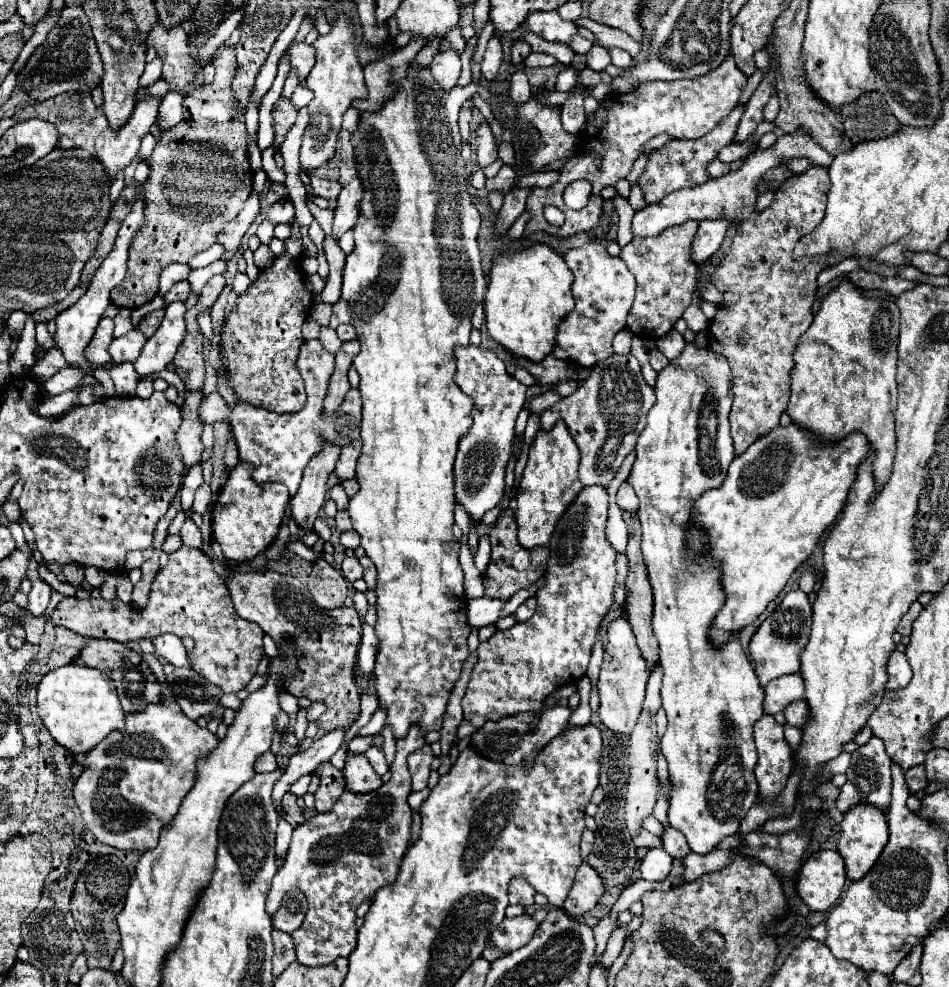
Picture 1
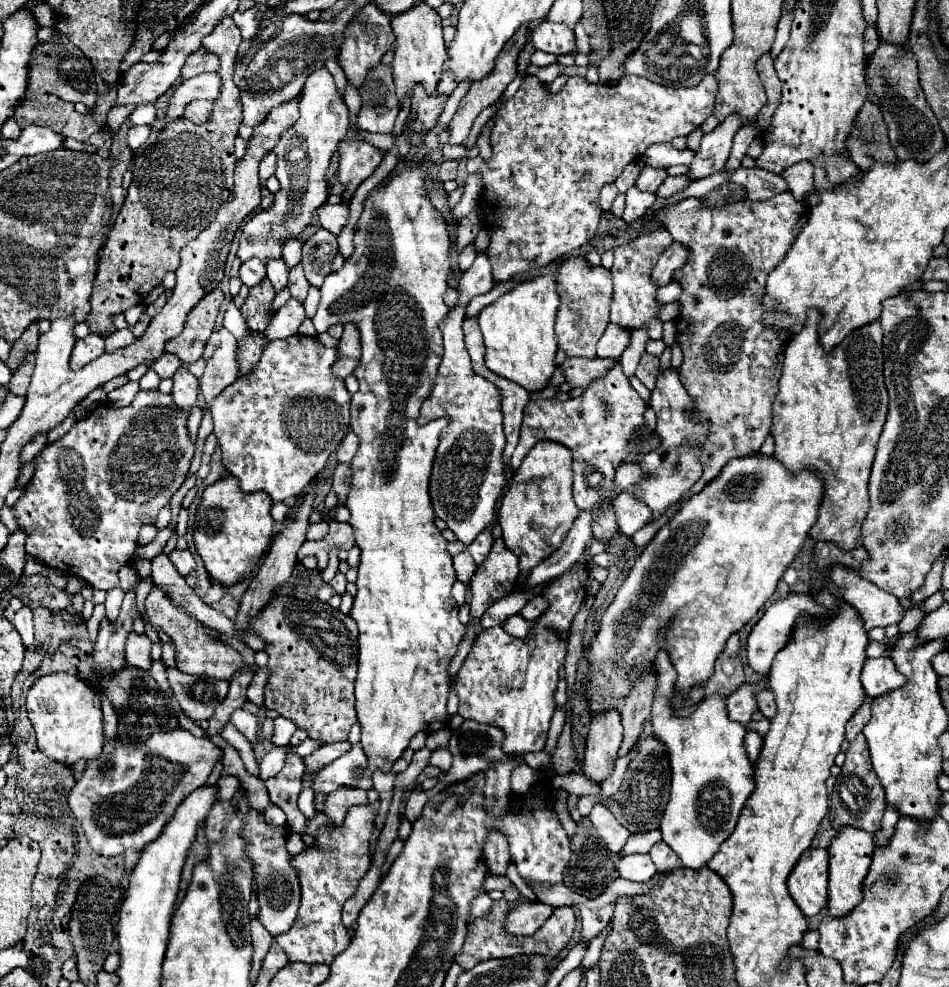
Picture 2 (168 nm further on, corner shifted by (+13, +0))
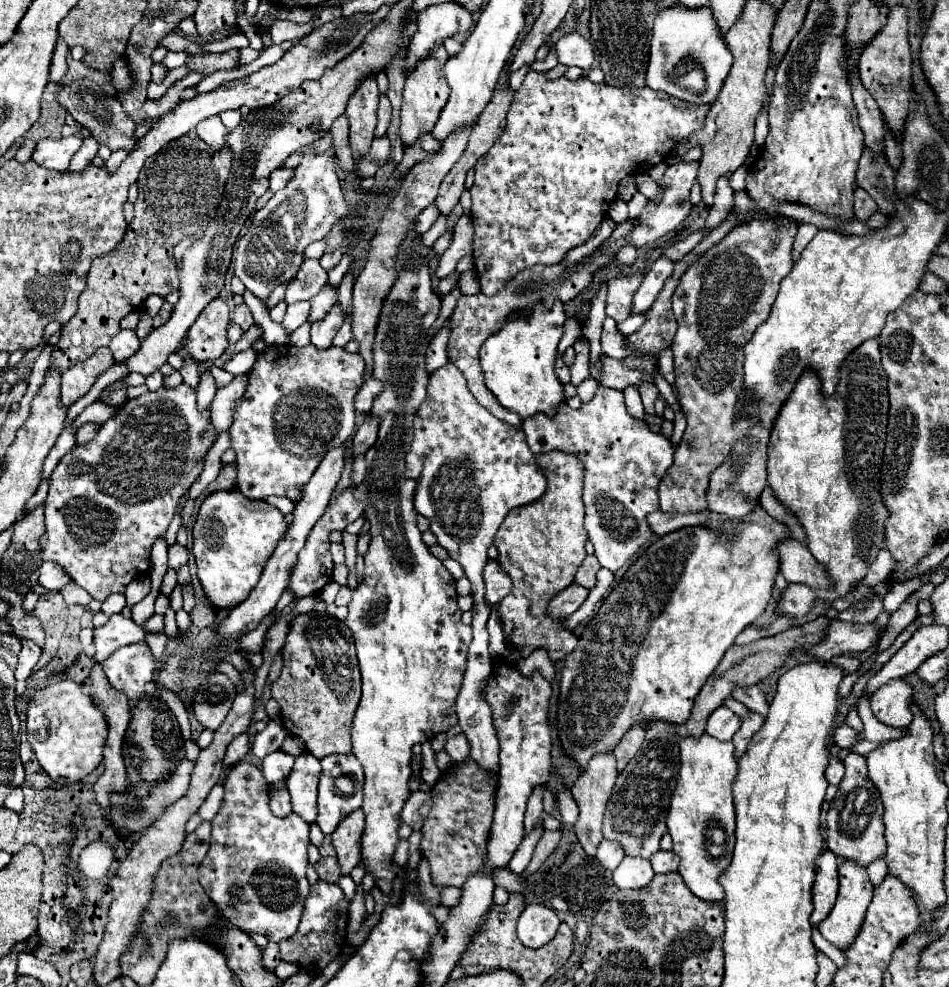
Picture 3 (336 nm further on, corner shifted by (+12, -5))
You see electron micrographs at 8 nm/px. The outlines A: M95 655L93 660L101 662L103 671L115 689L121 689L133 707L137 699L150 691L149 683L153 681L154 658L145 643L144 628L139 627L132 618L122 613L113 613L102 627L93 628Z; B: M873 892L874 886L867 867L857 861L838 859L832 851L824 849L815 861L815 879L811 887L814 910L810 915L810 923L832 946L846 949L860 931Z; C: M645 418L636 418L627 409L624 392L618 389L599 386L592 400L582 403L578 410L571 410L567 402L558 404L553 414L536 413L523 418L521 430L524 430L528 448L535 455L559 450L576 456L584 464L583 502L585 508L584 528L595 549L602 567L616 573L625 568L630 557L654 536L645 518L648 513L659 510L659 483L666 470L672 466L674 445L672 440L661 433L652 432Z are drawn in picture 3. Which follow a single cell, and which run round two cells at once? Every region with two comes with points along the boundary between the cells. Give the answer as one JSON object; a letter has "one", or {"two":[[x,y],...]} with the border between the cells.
{"A":{"two":[[144,641],[141,640],[117,648],[100,661]]},"B":{"two":[[840,859],[837,867],[838,889],[836,900],[827,915],[815,926]]},"C":"one"}

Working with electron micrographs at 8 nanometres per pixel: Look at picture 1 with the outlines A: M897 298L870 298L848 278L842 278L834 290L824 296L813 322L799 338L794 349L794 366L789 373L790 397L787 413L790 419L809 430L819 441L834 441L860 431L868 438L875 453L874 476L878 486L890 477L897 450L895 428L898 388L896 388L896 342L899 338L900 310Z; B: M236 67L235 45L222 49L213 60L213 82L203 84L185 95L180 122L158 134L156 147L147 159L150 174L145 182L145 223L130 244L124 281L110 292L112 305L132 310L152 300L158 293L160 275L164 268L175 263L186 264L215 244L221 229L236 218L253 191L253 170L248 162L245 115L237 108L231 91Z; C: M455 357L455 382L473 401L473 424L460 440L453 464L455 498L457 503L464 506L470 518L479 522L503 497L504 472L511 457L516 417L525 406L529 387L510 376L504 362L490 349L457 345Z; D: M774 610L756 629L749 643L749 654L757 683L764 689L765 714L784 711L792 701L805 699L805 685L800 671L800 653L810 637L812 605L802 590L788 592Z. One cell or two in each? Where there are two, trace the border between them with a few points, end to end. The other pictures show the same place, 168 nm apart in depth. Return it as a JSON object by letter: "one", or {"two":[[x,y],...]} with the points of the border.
{"A":"one","B":"one","C":"one","D":{"two":[[798,673],[779,675],[763,688]]}}

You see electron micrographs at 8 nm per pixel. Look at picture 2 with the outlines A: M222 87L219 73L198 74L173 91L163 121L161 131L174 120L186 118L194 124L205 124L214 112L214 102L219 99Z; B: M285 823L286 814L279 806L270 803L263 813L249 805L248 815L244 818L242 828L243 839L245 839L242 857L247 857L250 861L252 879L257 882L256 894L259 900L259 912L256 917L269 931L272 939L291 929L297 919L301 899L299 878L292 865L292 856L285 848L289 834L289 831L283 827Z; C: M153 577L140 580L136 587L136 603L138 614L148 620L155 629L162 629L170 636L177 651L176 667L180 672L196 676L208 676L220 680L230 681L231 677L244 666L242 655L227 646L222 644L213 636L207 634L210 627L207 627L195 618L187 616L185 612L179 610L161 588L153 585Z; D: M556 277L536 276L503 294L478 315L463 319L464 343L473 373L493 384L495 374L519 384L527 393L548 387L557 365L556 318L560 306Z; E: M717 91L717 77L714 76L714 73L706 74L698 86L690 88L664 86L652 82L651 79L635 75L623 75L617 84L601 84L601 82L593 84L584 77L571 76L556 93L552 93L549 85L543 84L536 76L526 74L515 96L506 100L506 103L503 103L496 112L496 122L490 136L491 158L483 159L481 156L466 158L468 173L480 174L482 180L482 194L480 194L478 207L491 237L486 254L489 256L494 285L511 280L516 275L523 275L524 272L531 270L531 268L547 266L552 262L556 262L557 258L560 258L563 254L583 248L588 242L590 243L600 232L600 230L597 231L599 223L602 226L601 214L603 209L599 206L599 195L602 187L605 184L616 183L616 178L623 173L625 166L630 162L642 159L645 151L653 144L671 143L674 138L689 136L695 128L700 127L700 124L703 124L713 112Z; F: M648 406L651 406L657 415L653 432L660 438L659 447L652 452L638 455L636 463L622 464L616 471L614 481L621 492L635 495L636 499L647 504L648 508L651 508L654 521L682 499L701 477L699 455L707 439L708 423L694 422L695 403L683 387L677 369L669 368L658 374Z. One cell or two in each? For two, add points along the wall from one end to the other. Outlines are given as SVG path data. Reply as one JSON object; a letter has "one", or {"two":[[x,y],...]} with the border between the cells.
{"A":{"two":[[213,102],[207,99],[195,99],[184,110],[184,116]]},"B":{"two":[[264,813],[263,818],[267,823],[272,826],[282,826]]},"C":{"two":[[153,585],[143,602],[146,611],[145,617]]},"D":{"two":[[478,315],[477,325],[485,348],[483,361],[494,374]]},"E":"one","F":"one"}

